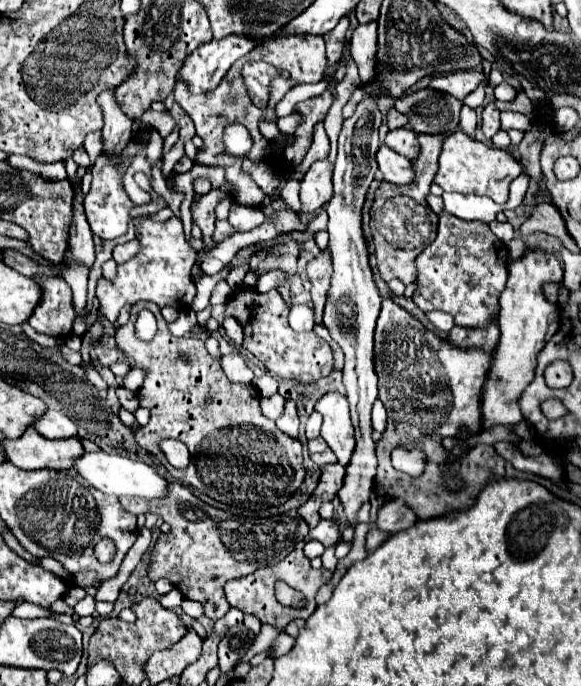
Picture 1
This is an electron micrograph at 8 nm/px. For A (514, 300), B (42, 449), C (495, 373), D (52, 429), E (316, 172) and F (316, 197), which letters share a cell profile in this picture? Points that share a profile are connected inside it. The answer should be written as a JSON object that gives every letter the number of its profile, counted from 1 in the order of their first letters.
{"A":1,"B":2,"C":1,"D":3,"E":4,"F":4}

